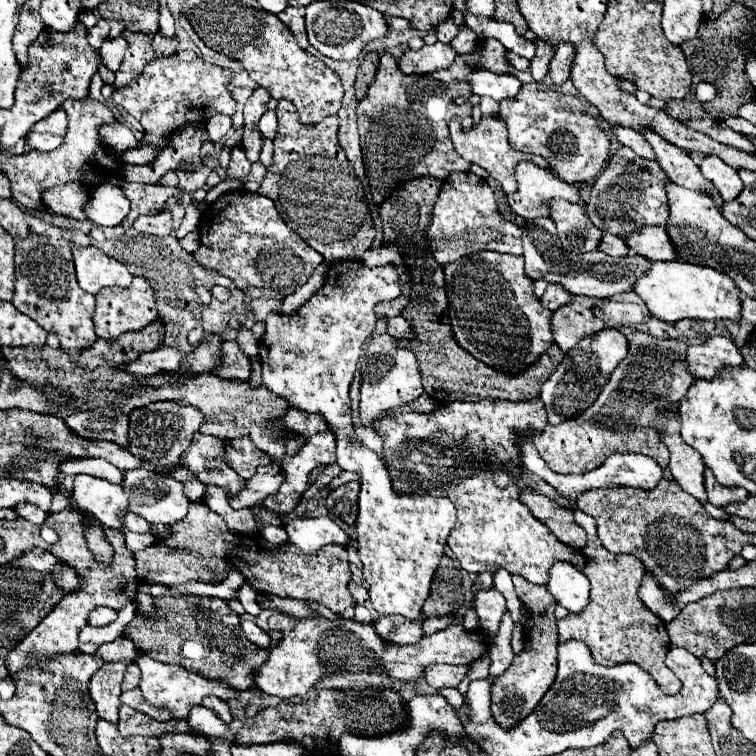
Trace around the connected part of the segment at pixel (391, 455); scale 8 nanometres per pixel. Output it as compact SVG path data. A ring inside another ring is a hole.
M537 397L535 401L509 403L509 401L459 401L457 407L439 407L431 413L395 413L393 417L381 417L373 423L375 433L383 439L383 457L385 467L389 471L391 483L399 493L405 495L441 495L449 497L457 509L457 523L449 533L447 545L451 547L455 559L465 571L471 573L495 573L497 569L507 569L511 575L521 575L529 583L545 585L549 579L549 569L557 561L571 563L575 569L583 569L587 557L561 541L541 523L531 511L519 501L519 469L523 467L523 459L519 453L519 439L523 433L533 435L541 433L547 427L547 413L543 409L543 401ZM493 459L497 459L511 481L505 489L495 485L495 467Z

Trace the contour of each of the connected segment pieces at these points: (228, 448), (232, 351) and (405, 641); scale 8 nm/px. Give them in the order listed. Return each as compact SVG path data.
M239 437L225 441L225 463L235 469L239 477L249 479L251 471L255 471L259 465L271 463L271 457L265 451L257 449L249 437Z
M225 341L223 343L223 357L221 357L221 365L213 371L215 375L223 377L223 379L249 379L251 377L251 357L247 357L237 341Z
M381 617L375 623L375 631L383 641L391 645L413 645L423 637L423 619L425 617L421 617L419 621L405 621L405 617Z

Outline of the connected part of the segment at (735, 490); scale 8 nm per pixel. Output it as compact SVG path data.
M705 467L705 491L707 491L707 499L709 503L713 503L715 507L721 507L721 505L729 505L733 501L741 501L745 499L749 493L743 489L743 487L723 487L721 483L715 481L713 473Z

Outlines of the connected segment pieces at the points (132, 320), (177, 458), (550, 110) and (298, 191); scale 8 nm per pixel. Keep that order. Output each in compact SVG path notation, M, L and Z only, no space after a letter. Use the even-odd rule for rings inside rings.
M135 277L131 287L127 289L121 289L121 287L101 289L95 295L95 301L97 301L97 307L93 315L93 325L95 325L97 337L103 337L103 339L115 339L131 329L143 329L143 325L151 325L151 321L155 321L157 317L155 291L149 287L145 279L139 279L139 277Z
M157 401L129 413L129 445L127 451L153 467L175 469L181 465L181 455L191 445L193 435L203 425L203 413L197 407L183 407L171 401Z
M529 83L523 85L517 97L501 101L499 115L509 129L509 145L523 153L543 155L551 163L553 173L567 183L593 181L609 157L609 131L571 93L543 83Z
M289 101L277 103L278 131L273 145L273 165L269 167L259 193L273 199L277 213L309 247L325 257L327 263L343 257L361 259L377 235L371 209L355 169L347 165L347 155L339 145L337 115L314 126L299 121L297 109ZM315 151L315 153L311 153Z

